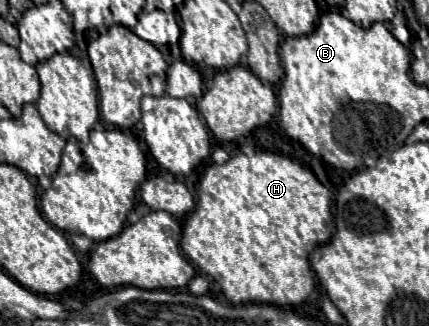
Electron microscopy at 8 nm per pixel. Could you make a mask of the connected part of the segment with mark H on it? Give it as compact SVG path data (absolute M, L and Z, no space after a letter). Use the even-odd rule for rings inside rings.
M260 149L253 153L254 156L238 153L224 164L211 164L206 168L198 188L198 204L186 220L180 246L196 266L222 286L222 292L232 304L300 304L314 288L314 272L308 256L316 246L320 246L320 242L328 242L332 234L332 194L324 184L320 184L310 168L304 168L296 160Z

